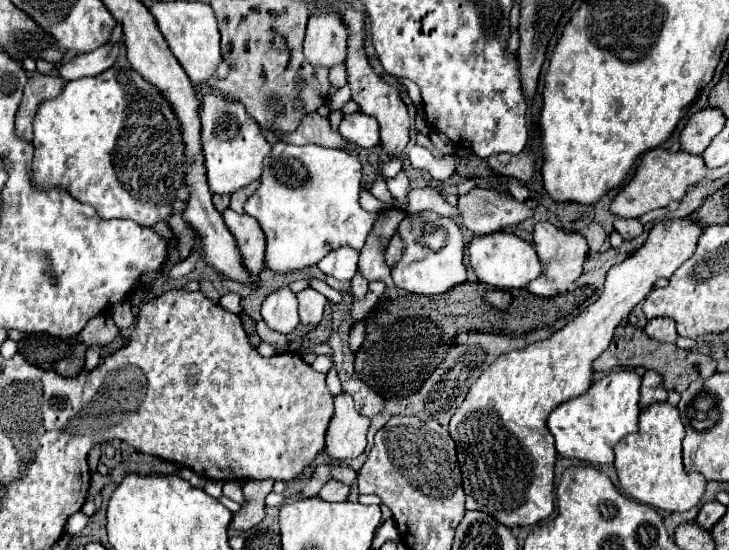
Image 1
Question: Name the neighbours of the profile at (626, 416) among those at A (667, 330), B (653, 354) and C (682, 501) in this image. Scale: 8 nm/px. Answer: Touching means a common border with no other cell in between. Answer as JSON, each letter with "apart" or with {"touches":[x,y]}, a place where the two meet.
{"A":"apart","B":{"touches":[620,368]},"C":{"touches":[625,436]}}

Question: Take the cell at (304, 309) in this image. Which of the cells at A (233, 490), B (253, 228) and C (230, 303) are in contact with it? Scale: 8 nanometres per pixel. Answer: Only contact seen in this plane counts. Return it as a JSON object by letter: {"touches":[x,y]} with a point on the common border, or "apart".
{"A":"apart","B":"apart","C":"apart"}

